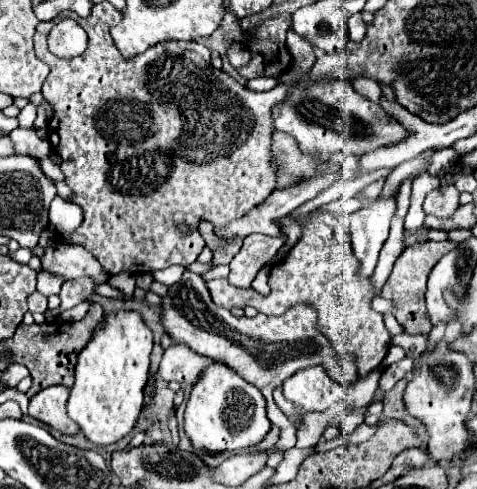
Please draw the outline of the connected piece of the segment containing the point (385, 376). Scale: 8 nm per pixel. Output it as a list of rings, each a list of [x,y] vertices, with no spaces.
[[[403,358],[401,362],[387,366],[387,368],[383,370],[383,374],[381,374],[379,388],[381,388],[383,392],[391,390],[391,388],[397,384],[397,380],[405,378],[405,376],[407,376],[411,370],[413,370],[413,360],[411,360],[411,358]]]

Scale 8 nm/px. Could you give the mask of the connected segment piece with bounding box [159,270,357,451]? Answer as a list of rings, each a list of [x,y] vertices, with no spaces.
[[[189,270],[183,272],[181,280],[169,286],[169,292],[161,298],[161,326],[175,342],[185,342],[193,352],[209,358],[219,358],[229,368],[233,368],[241,378],[251,382],[261,390],[267,400],[267,416],[273,424],[281,428],[281,435],[275,444],[274,451],[285,451],[296,444],[297,428],[285,418],[285,414],[273,402],[273,388],[281,386],[289,376],[311,366],[323,366],[325,372],[349,388],[357,382],[357,372],[353,370],[353,360],[337,360],[329,348],[329,340],[313,328],[313,308],[307,304],[293,306],[281,316],[257,314],[255,318],[235,318],[229,310],[217,308],[209,300],[209,290],[199,274]]]

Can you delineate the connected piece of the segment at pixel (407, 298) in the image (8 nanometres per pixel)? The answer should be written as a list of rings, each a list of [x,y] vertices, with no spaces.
[[[427,242],[427,244],[419,244],[413,248],[403,250],[403,254],[395,260],[395,266],[391,270],[391,276],[387,280],[387,284],[383,286],[381,296],[393,302],[393,316],[397,318],[397,322],[401,324],[401,328],[407,334],[423,334],[427,336],[431,330],[431,320],[427,318],[427,306],[425,306],[425,286],[427,286],[427,276],[431,272],[431,268],[437,264],[437,260],[441,256],[445,256],[447,252],[451,252],[457,246],[457,242]]]

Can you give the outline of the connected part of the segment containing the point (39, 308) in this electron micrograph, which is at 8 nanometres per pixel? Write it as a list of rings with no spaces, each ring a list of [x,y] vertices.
[[[33,292],[29,296],[29,312],[45,314],[47,312],[47,298],[43,294],[39,294],[39,292]]]

